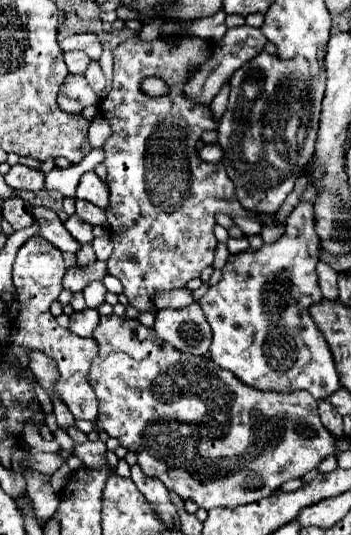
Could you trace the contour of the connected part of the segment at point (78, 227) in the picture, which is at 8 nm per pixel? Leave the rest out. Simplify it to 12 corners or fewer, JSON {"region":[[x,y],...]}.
{"region":[[78,215],[64,225],[80,245],[92,243],[92,225]]}

